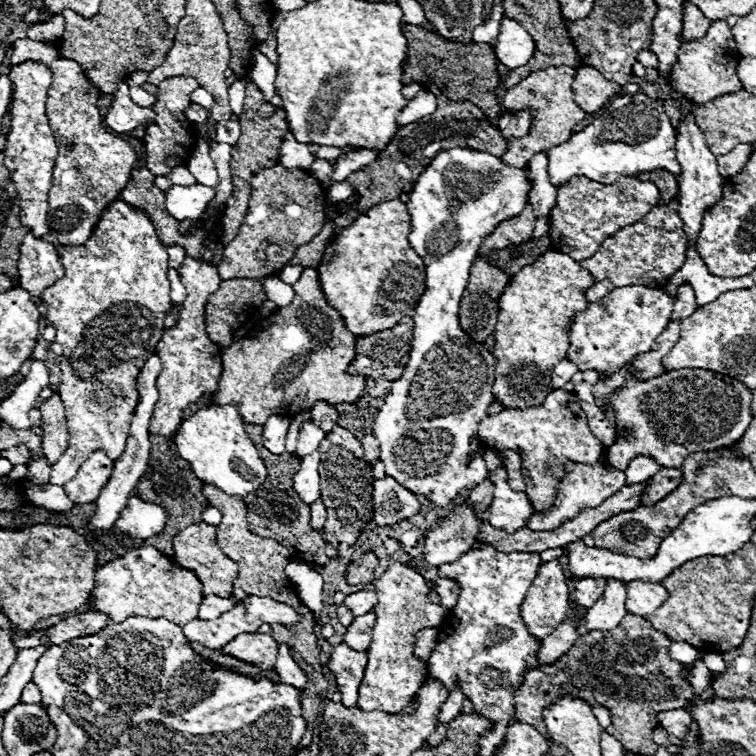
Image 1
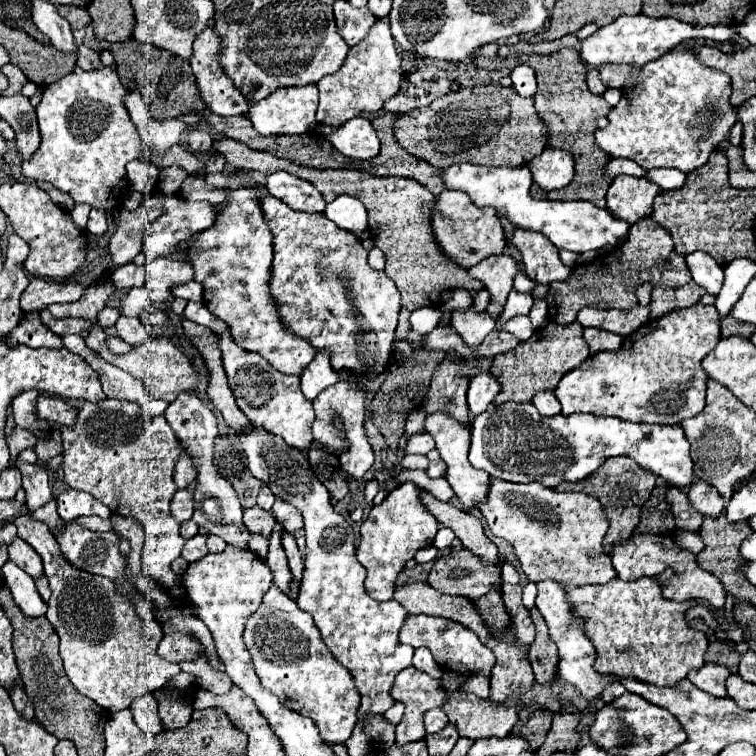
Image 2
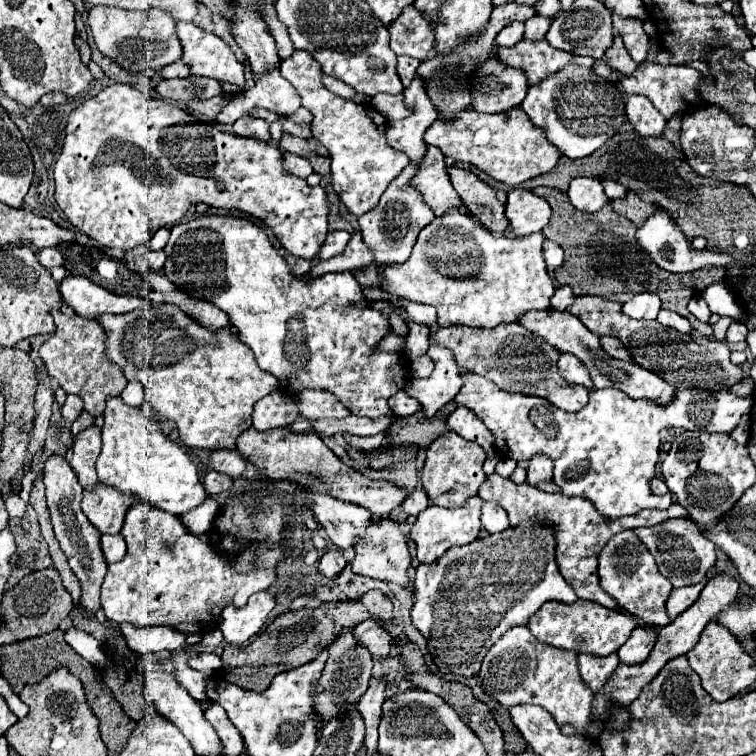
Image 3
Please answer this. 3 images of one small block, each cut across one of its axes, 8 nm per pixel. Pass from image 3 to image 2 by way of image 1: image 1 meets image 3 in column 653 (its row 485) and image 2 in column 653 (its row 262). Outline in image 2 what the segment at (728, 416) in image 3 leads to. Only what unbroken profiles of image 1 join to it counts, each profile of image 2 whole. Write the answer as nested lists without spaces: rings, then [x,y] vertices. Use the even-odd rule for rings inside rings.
[[[506,402],[478,414],[472,422],[472,446],[470,446],[470,464],[474,468],[486,470],[490,476],[508,480],[508,482],[540,482],[548,488],[556,488],[560,482],[582,482],[590,474],[602,466],[604,460],[612,456],[630,456],[642,468],[654,472],[676,488],[686,488],[692,484],[692,458],[690,458],[690,442],[684,436],[680,426],[660,426],[660,424],[636,424],[608,416],[592,416],[592,414],[572,414],[572,416],[540,416],[534,404],[516,404]]]

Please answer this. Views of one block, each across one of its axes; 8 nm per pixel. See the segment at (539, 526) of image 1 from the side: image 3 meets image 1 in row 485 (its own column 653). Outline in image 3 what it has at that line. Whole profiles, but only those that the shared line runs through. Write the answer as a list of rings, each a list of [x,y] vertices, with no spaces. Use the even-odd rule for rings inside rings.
[[[624,530],[608,540],[604,546],[600,558],[598,558],[598,576],[600,576],[600,588],[616,598],[618,606],[628,610],[630,614],[642,618],[650,626],[662,628],[670,620],[664,612],[664,602],[672,590],[670,582],[658,572],[658,566],[652,558],[652,554],[646,550],[646,546],[638,540],[638,536],[632,530]]]

